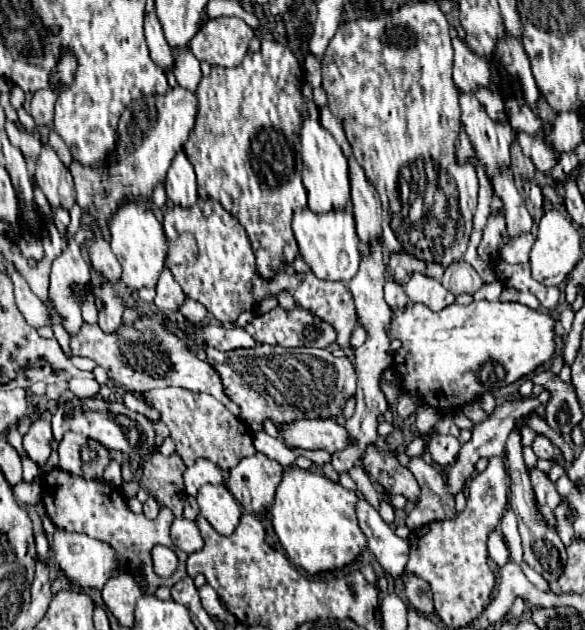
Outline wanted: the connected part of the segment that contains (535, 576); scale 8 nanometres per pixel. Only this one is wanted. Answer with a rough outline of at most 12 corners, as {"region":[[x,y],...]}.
{"region":[[528,564],[522,566],[526,578],[540,592],[550,592],[548,582]]}

